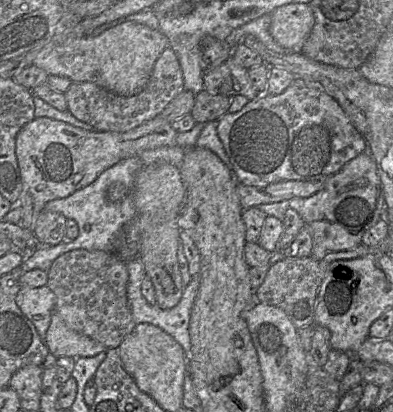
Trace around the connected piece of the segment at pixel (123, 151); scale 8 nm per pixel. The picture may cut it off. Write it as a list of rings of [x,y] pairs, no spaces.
[[[160,114],[153,119],[127,132],[85,131],[63,121],[48,117],[34,118],[25,124],[17,134],[16,157],[21,172],[22,191],[18,205],[21,209],[20,226],[32,230],[35,222],[47,202],[65,198],[75,191],[92,183],[104,170],[119,161],[137,156],[144,150],[177,146],[176,132]]]

